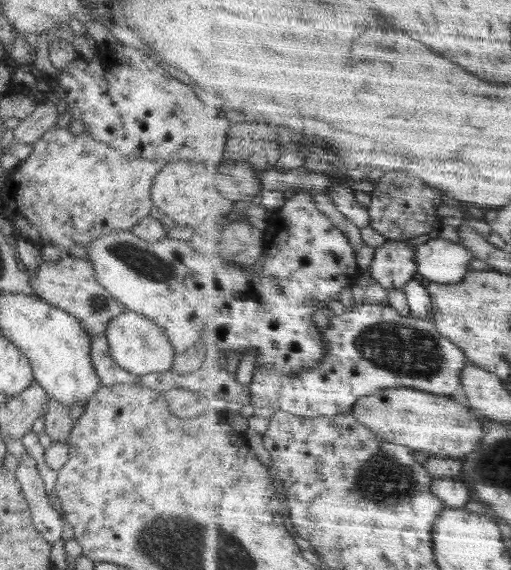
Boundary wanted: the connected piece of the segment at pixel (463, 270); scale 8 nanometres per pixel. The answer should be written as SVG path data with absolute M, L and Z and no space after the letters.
M437 238L416 246L416 259L422 276L431 282L449 284L460 283L472 272L476 256L463 243Z

